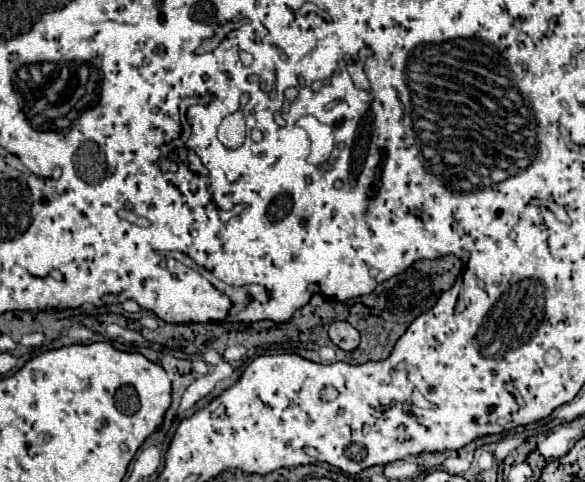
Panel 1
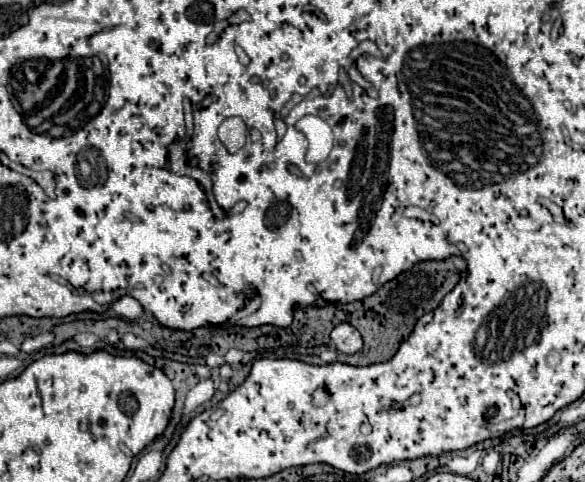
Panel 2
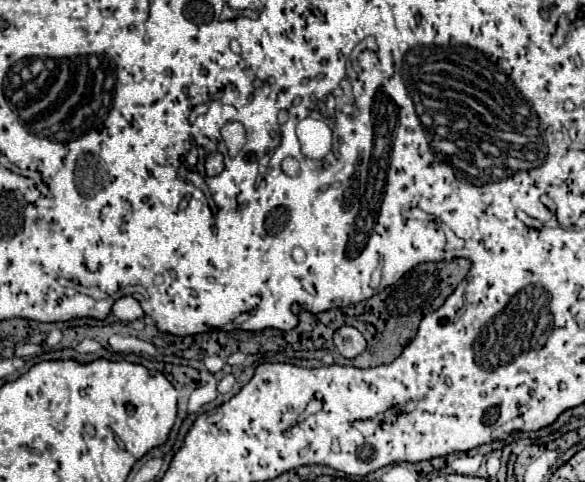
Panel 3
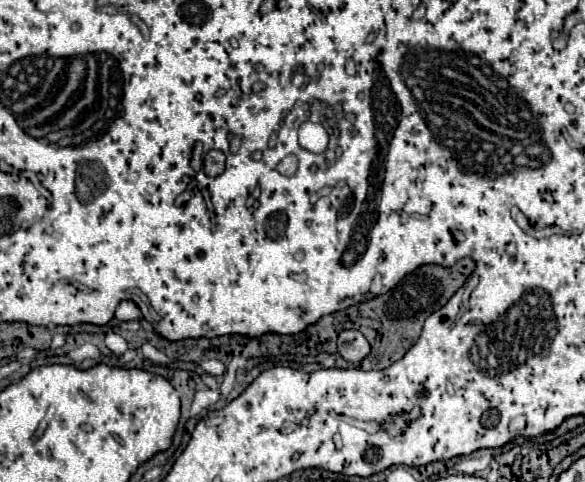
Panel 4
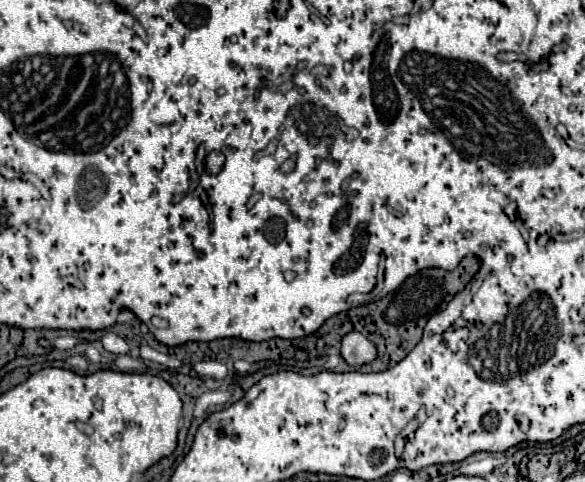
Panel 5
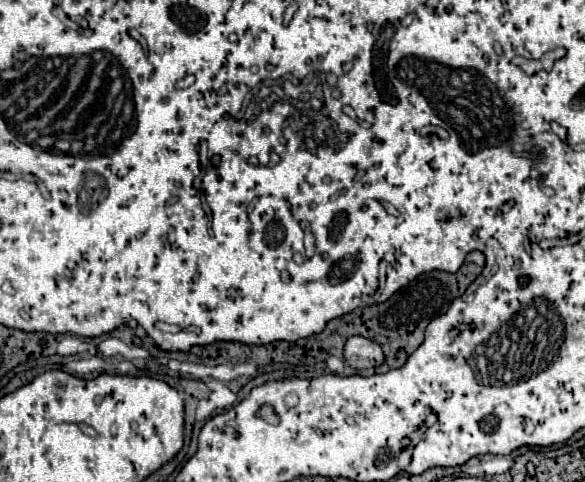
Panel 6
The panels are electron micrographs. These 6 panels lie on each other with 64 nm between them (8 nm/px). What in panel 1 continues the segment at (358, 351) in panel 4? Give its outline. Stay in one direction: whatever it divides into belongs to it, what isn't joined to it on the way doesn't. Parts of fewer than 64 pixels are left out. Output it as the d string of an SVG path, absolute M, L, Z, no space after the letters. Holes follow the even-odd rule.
M334 322L328 330L330 334L330 340L340 348L340 350L346 350L346 352L352 352L358 348L360 344L360 334L354 326L350 326L348 322Z

